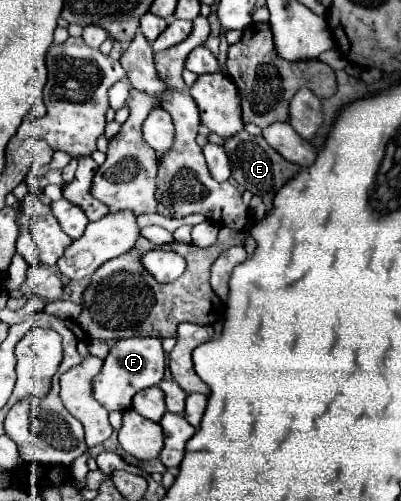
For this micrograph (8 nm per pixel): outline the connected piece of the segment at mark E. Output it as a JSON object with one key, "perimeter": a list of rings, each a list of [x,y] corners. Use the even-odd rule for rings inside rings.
{"perimeter":[[[238,132],[232,138],[224,140],[224,150],[230,158],[232,166],[232,178],[242,190],[250,190],[252,194],[260,196],[266,204],[266,208],[272,208],[272,198],[274,194],[300,170],[300,166],[286,162],[276,150],[272,150],[262,136],[250,136],[248,132]]]}

